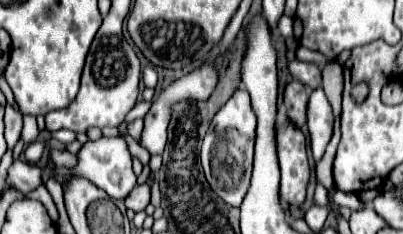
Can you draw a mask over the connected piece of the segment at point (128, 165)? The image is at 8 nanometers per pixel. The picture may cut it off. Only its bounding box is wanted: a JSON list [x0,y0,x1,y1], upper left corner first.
[58,137,136,199]

